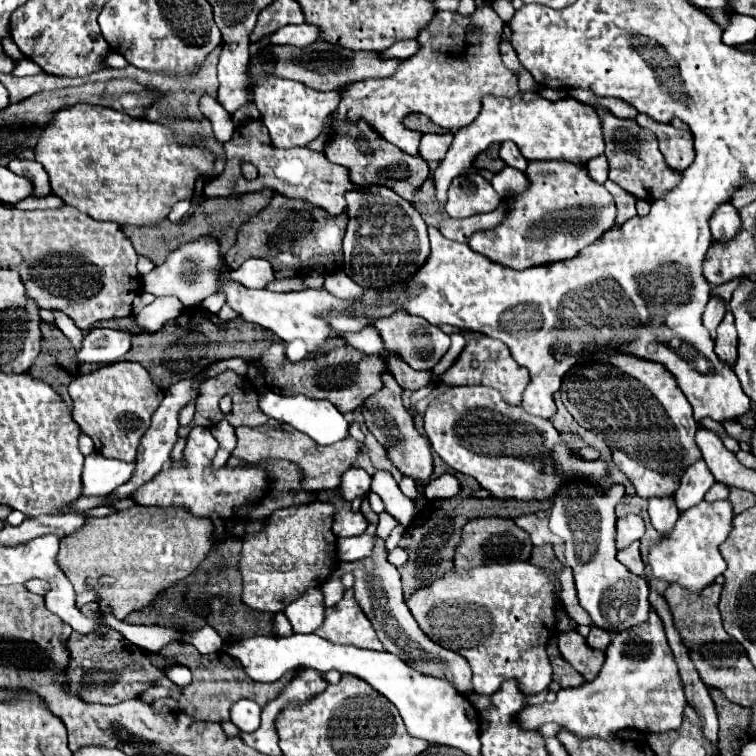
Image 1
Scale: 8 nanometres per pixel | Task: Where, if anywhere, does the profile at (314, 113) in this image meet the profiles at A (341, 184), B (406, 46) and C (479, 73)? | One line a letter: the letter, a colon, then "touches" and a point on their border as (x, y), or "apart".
A: touches (273, 143)
B: apart
C: touches (338, 105)

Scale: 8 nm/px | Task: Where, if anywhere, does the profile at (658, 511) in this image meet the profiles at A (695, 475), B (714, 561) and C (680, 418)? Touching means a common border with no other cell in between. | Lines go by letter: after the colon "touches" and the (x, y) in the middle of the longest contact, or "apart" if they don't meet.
A: touches (676, 505)
B: touches (673, 525)
C: touches (659, 496)

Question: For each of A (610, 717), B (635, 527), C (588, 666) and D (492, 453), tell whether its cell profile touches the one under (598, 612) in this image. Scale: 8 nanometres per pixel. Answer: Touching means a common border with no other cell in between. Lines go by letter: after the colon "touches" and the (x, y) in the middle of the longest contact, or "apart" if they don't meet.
A: touches (634, 625)
B: touches (616, 534)
C: apart
D: touches (573, 480)

